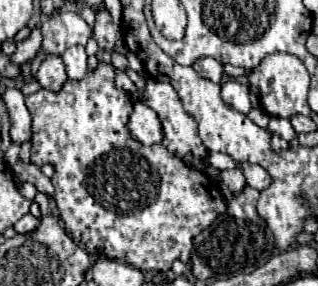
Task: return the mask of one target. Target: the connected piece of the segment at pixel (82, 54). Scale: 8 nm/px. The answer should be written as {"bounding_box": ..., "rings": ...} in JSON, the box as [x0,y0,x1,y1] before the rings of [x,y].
{"bounding_box":[62,45,88,79],"rings":[[[72,45],[62,53],[62,61],[66,65],[66,73],[68,79],[80,79],[84,77],[84,73],[88,71],[88,63],[86,63],[86,51],[82,45]]]}

